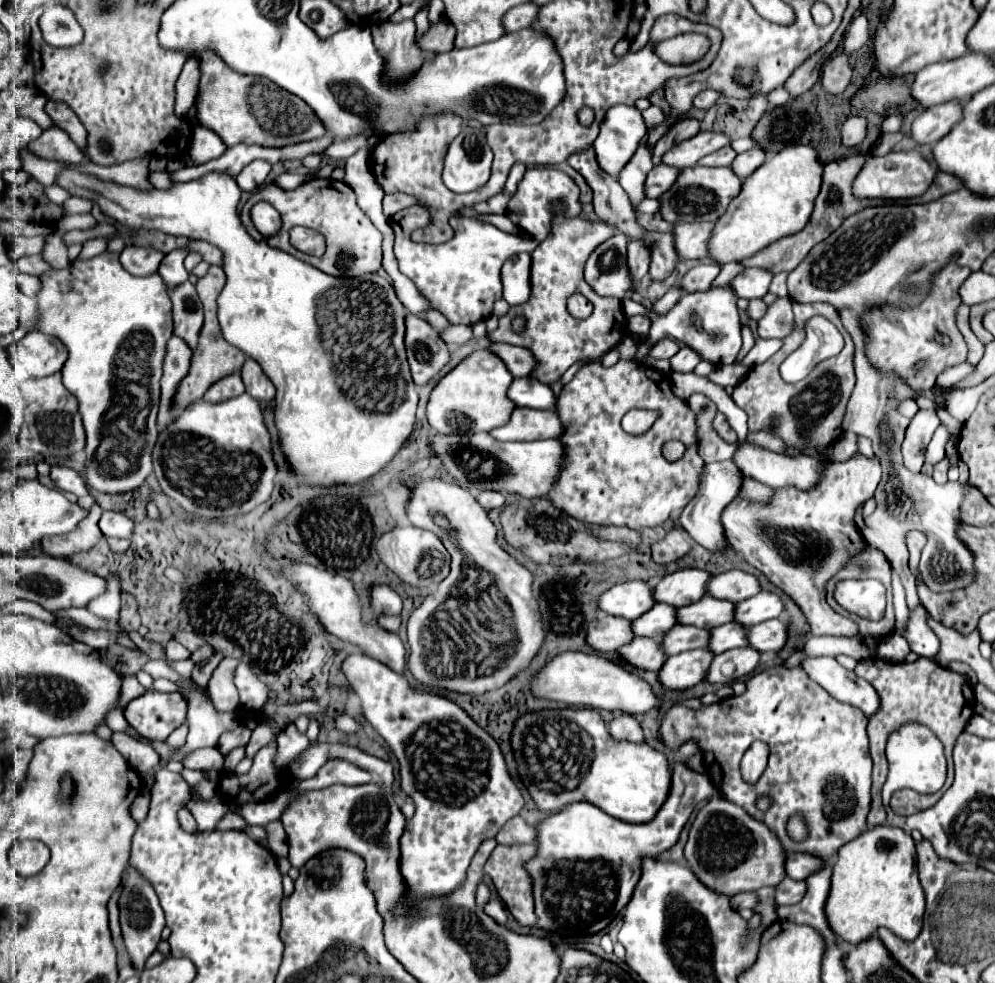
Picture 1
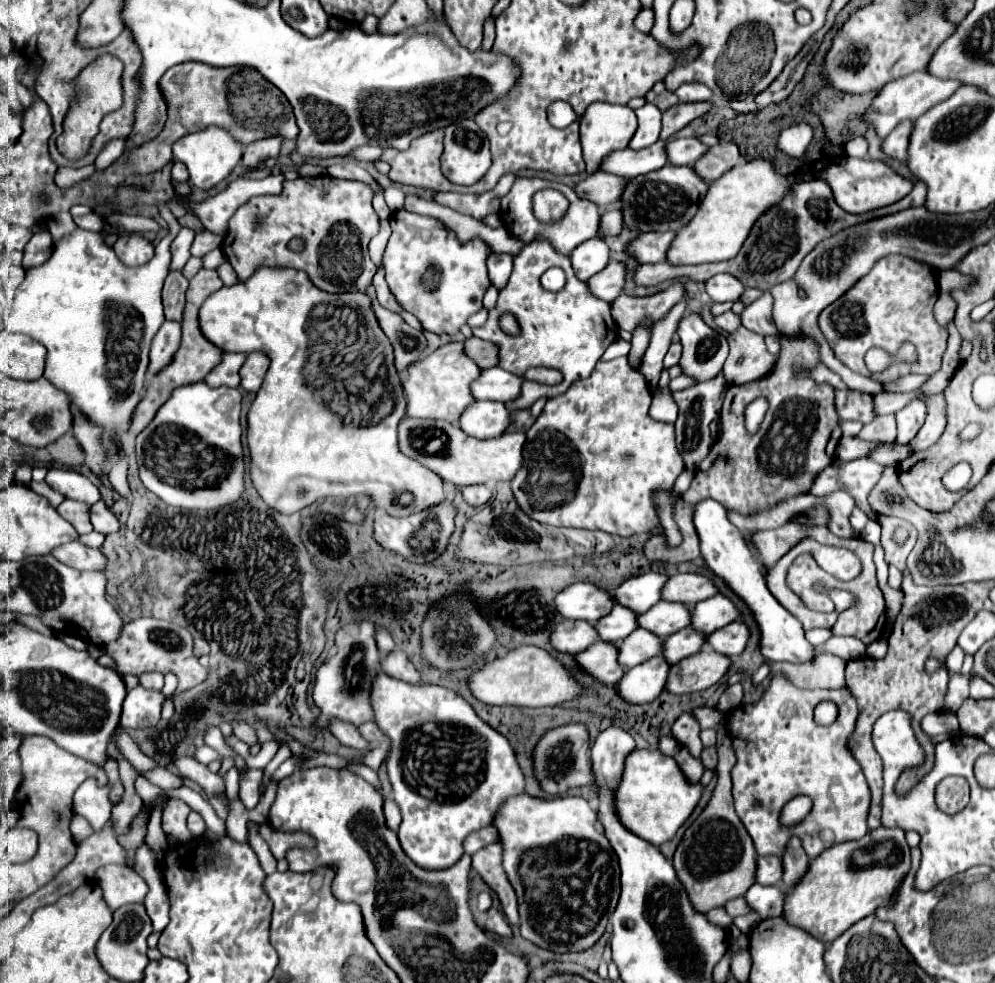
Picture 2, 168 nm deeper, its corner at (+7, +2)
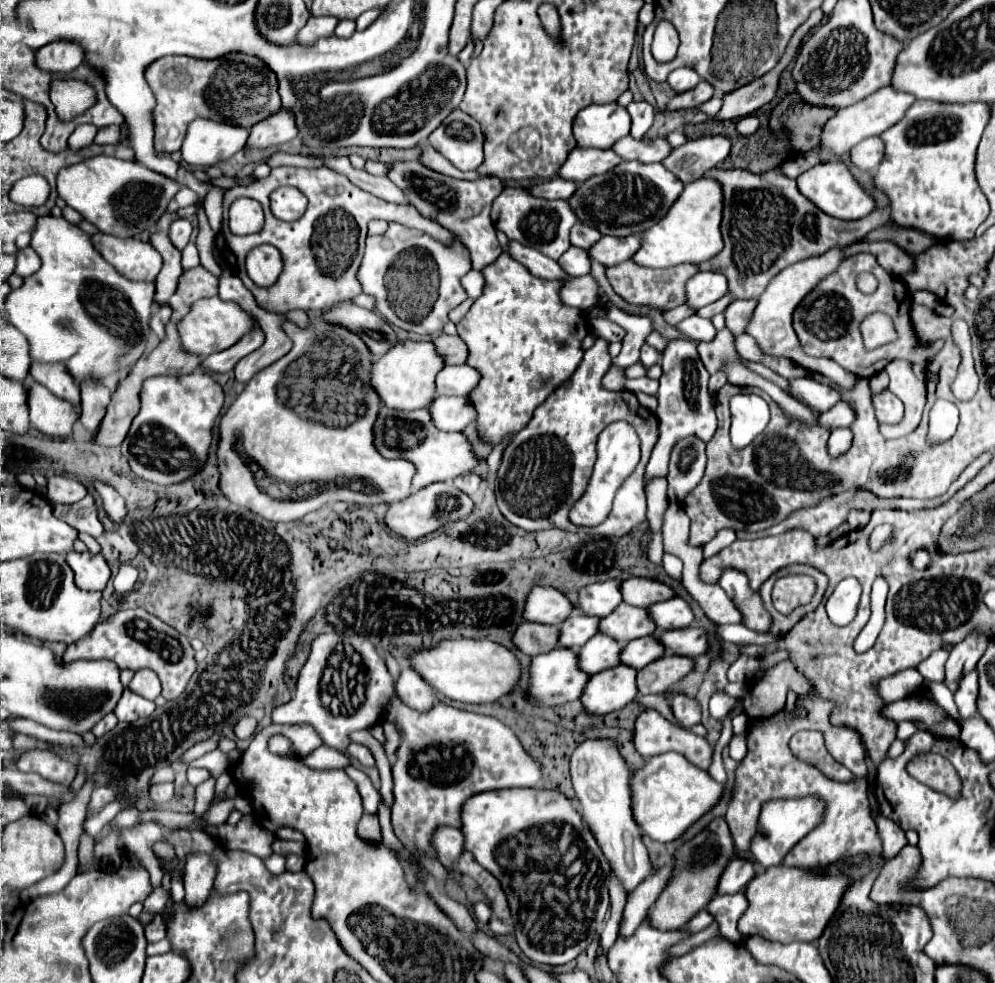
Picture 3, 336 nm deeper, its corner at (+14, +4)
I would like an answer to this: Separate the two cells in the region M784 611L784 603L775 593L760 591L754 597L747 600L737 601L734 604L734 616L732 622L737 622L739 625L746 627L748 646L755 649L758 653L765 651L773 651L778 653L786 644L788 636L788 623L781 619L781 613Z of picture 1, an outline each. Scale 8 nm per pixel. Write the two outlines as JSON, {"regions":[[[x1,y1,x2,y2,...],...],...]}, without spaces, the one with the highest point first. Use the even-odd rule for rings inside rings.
{"regions":[[[760,591,754,597,737,601,734,604,732,622,737,622,743,627,752,627,770,619,781,618,784,603,775,593]],[[781,618,770,619,746,628,748,646,758,653,778,653,786,644,788,623]]]}

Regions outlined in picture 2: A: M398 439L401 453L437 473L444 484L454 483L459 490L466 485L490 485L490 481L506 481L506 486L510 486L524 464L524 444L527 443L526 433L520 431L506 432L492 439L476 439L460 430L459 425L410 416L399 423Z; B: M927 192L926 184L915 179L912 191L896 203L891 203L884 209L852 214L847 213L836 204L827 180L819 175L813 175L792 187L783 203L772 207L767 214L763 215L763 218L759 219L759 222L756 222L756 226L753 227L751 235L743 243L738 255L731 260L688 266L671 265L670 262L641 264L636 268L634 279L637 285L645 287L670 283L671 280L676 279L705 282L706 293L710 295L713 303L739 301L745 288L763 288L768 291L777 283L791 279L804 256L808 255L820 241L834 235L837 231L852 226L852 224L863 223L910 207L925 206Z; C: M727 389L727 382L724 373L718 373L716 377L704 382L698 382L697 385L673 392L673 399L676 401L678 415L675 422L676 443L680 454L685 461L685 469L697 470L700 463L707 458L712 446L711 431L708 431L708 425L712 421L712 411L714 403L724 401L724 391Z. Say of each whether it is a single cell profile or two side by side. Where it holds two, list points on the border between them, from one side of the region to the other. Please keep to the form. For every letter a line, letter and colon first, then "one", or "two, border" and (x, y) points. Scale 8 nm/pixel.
A: one
B: two, border (705, 282), (717, 272), (728, 272), (733, 274), (743, 284), (744, 288)
C: one

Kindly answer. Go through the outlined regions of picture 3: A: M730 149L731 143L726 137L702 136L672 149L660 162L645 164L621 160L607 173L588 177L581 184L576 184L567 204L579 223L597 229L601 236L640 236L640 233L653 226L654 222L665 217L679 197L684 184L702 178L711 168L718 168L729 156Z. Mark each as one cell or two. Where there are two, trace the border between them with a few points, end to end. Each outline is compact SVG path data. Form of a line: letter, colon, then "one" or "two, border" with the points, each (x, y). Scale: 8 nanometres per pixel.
A: two, border (659, 162), (672, 172), (684, 183)

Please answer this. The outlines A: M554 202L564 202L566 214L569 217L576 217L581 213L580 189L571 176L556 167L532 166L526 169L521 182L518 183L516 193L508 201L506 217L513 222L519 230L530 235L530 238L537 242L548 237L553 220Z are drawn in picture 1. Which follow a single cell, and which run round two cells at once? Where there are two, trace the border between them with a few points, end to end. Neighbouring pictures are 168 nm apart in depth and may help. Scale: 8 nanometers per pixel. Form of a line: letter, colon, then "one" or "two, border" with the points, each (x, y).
A: one

